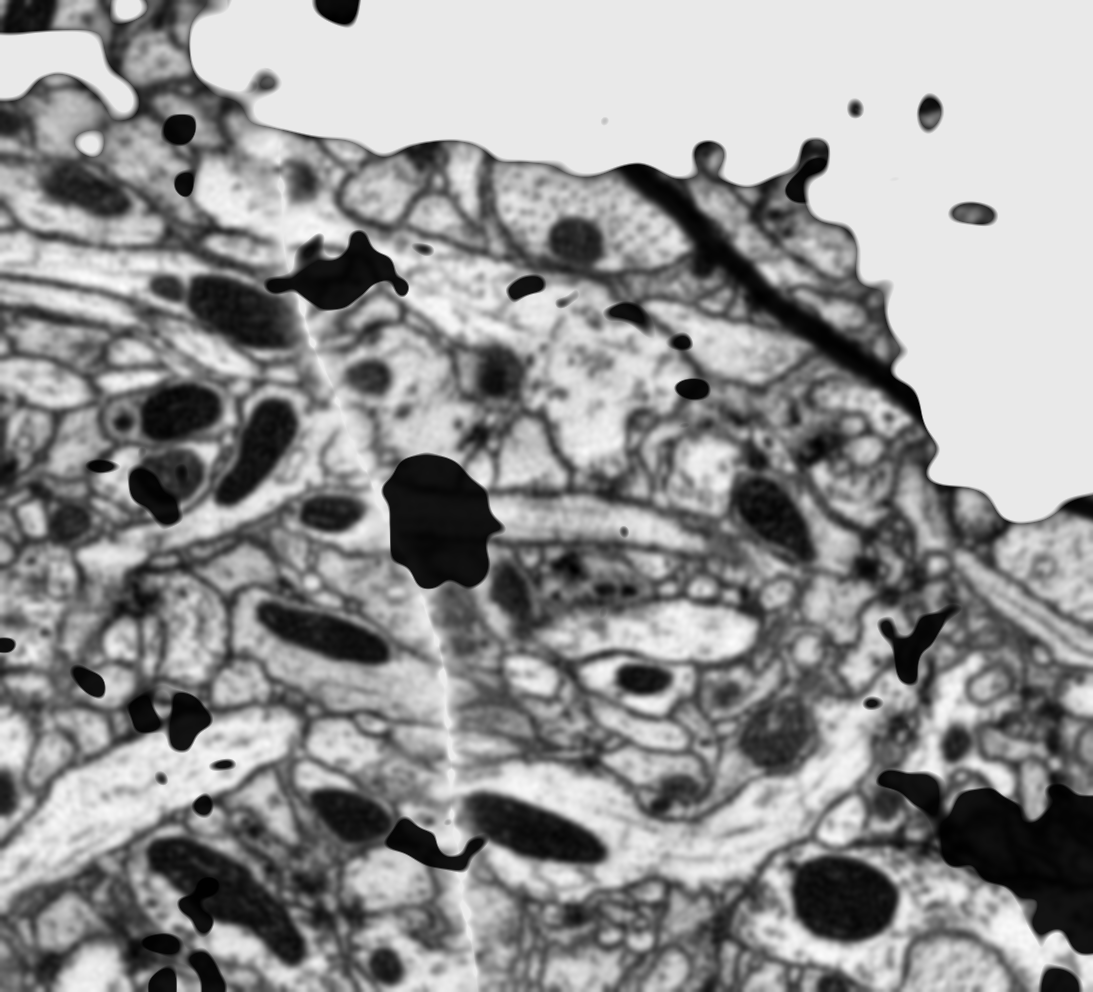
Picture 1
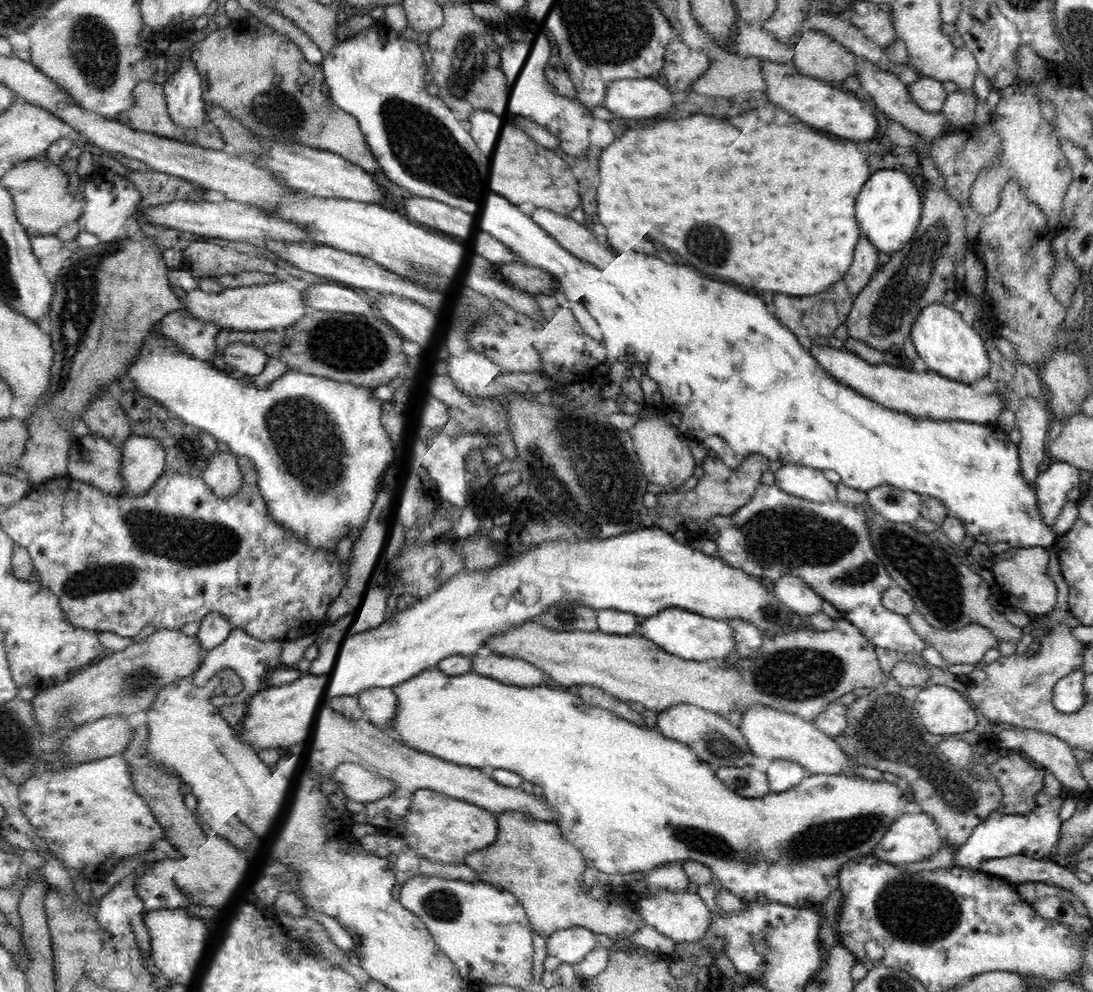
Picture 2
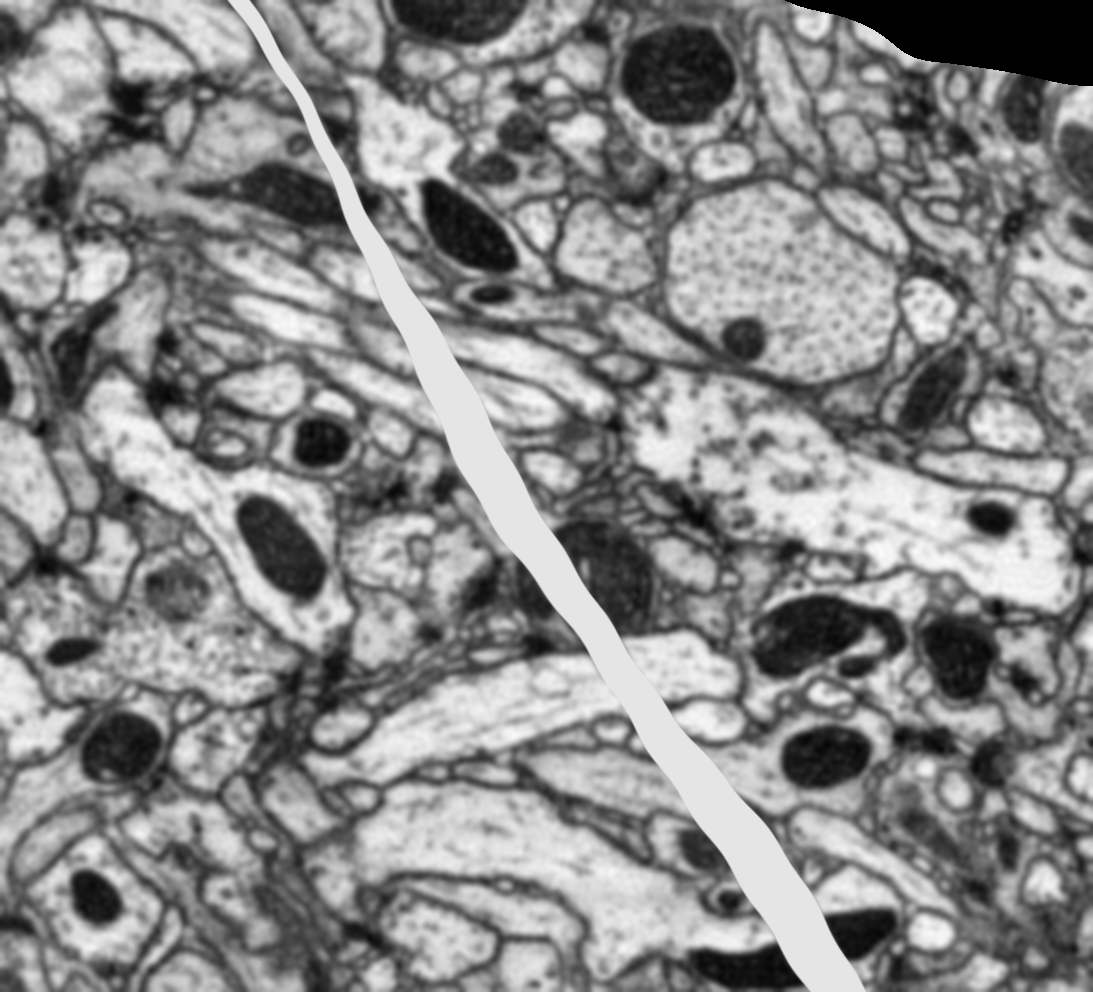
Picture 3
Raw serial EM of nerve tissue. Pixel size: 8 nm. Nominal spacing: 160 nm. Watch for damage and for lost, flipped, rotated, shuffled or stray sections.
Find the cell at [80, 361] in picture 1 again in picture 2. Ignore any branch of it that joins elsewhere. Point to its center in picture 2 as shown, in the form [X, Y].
[203, 259]

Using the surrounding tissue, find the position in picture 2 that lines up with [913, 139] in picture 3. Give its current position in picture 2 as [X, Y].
[896, 19]

